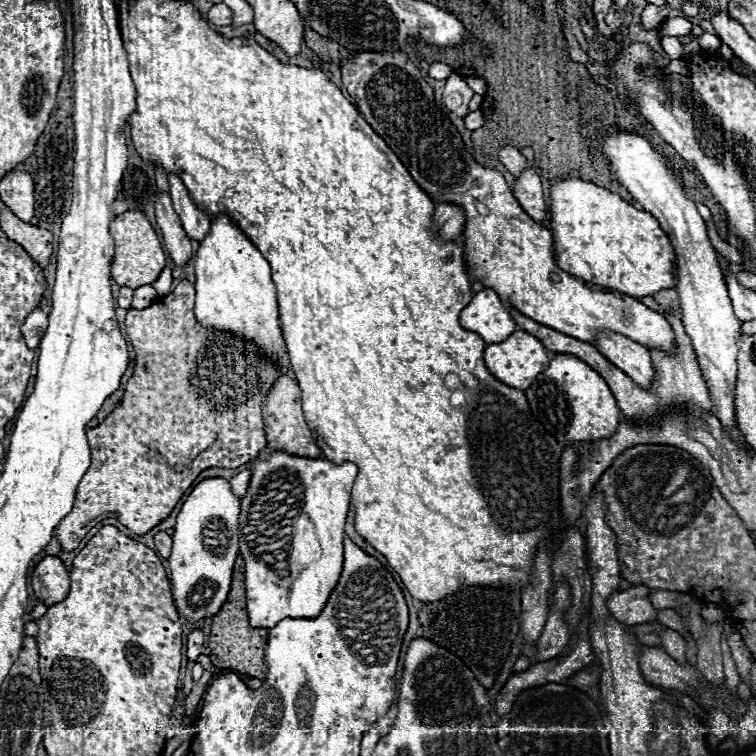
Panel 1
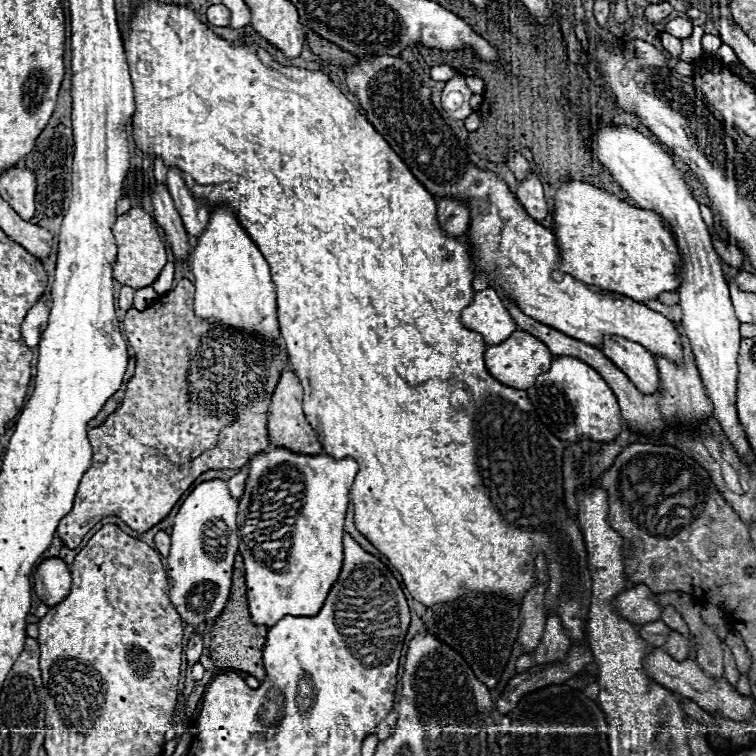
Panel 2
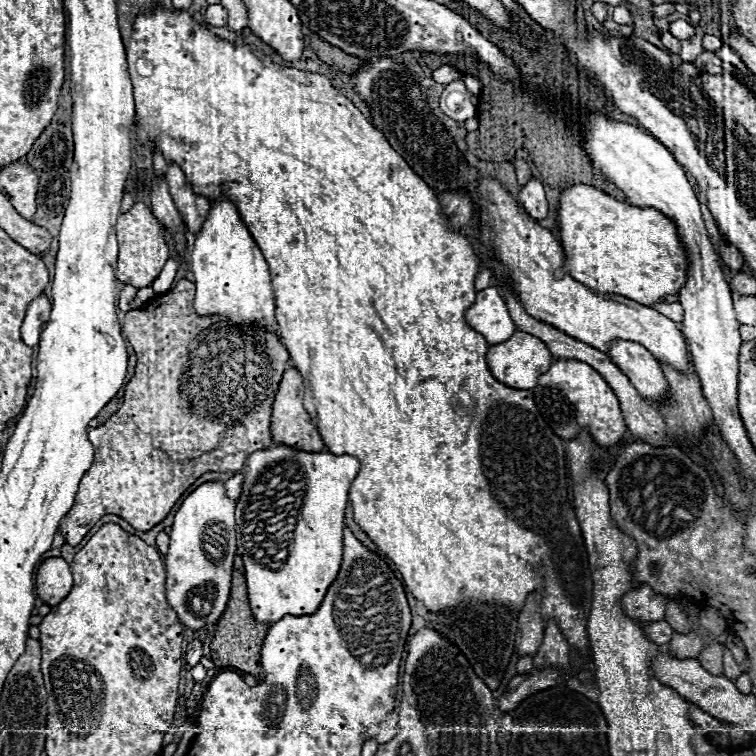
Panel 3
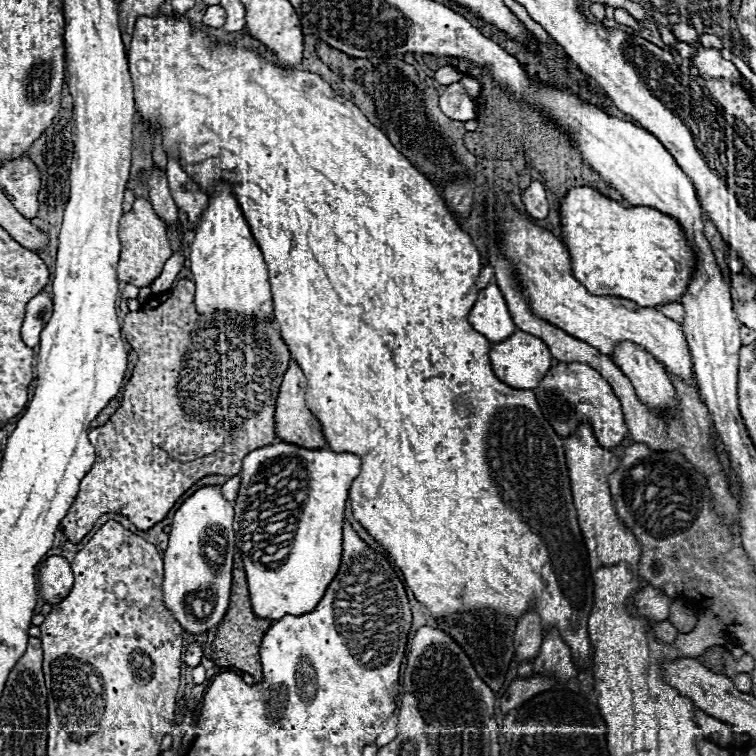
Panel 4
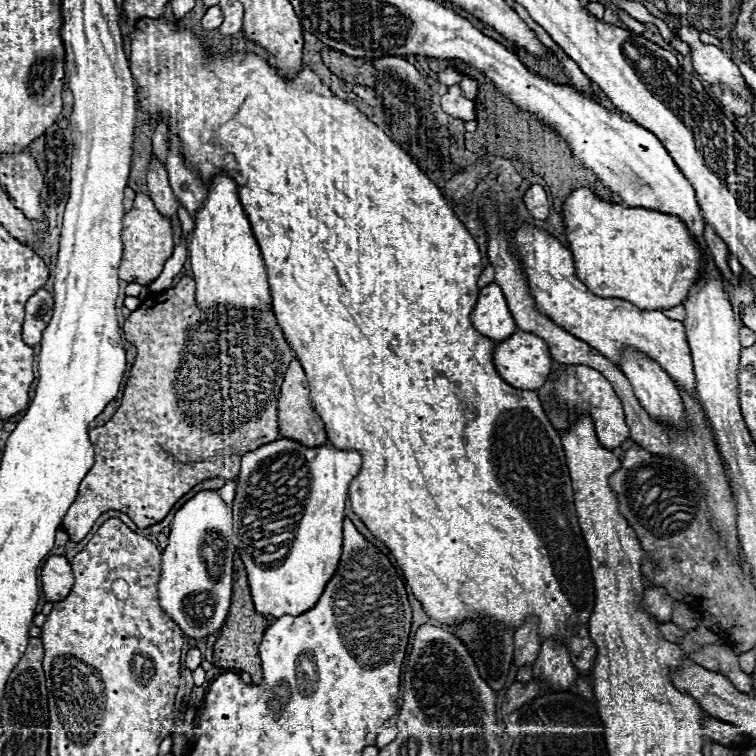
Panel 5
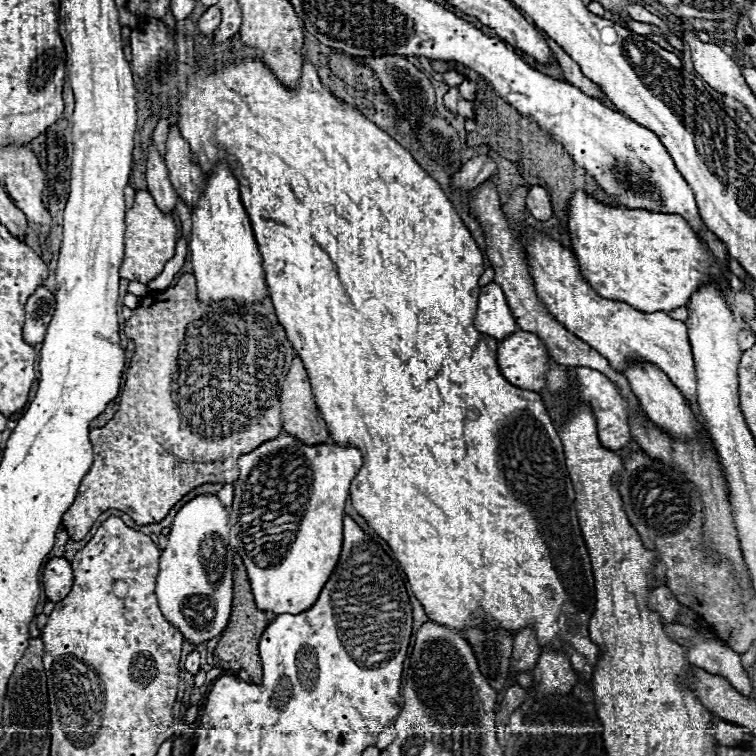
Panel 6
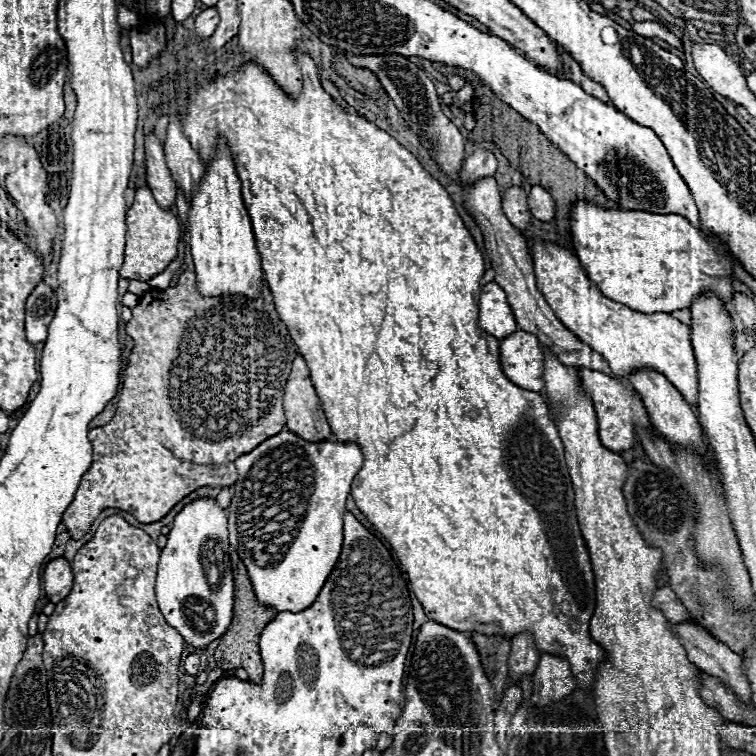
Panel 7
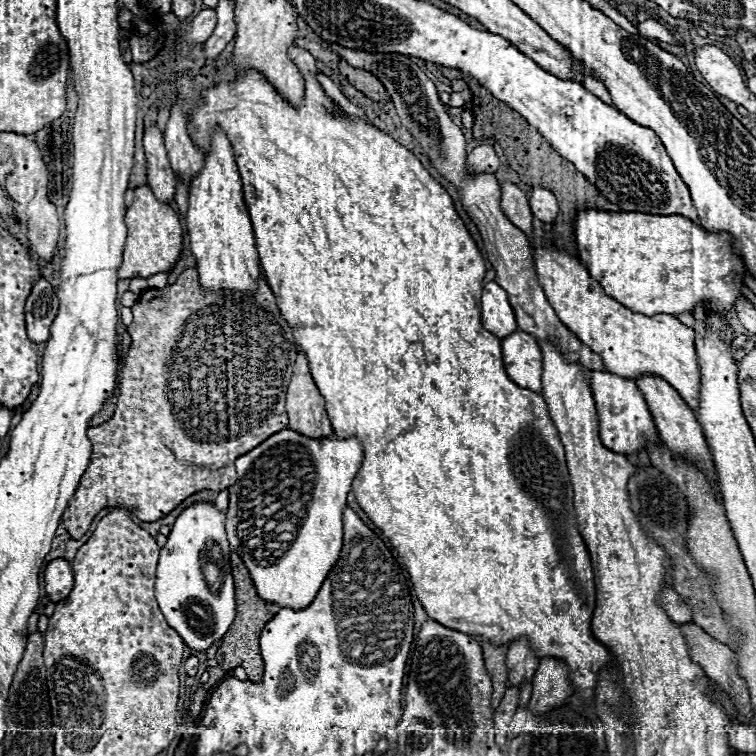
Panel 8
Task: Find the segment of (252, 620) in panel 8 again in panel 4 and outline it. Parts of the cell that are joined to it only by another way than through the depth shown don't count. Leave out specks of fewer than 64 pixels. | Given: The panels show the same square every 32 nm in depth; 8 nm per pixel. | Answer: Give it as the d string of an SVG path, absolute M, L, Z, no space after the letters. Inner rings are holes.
M240 556L234 560L234 578L232 578L232 596L230 596L230 606L216 630L216 638L212 642L212 662L220 668L236 668L242 672L252 674L256 682L262 682L262 666L260 666L260 644L262 638L272 622L256 618L250 606L250 596L248 596L248 586L246 586L246 574L244 574L244 564Z

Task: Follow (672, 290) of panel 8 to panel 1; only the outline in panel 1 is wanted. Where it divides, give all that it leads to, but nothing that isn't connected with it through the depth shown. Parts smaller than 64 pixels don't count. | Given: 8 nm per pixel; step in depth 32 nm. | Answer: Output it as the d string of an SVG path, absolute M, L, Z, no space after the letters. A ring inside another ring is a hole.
M580 178L552 184L550 230L554 262L576 278L624 292L632 298L654 296L658 290L674 288L678 282L674 276L676 254L658 220L602 186Z

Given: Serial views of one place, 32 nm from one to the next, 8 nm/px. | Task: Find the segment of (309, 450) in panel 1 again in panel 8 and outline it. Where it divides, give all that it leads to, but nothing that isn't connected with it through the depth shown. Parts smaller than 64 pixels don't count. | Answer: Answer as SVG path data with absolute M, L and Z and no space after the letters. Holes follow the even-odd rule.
M302 352L294 362L294 372L286 390L286 414L288 428L306 438L330 438L334 434L326 416L324 398L312 380L308 360Z

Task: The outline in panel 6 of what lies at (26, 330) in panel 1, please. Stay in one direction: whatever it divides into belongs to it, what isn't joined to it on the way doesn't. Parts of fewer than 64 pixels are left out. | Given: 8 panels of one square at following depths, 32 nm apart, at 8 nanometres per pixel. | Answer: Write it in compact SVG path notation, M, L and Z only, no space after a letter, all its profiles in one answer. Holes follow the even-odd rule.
M40 286L26 302L26 322L24 322L24 340L28 344L38 344L44 340L46 326L54 314L54 294Z

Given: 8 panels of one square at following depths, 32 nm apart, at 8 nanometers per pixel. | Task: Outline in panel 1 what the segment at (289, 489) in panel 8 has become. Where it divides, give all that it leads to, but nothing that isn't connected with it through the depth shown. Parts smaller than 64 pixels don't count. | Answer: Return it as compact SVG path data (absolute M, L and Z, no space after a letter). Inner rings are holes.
M272 452L266 460L258 458L254 464L252 480L240 508L240 554L246 562L246 610L252 628L272 628L284 618L316 618L324 610L328 594L332 594L342 572L344 524L356 472L358 468L352 462L336 466L326 458L296 458L284 452ZM286 526L292 528L292 534L280 538L286 544L272 544L276 540L270 538Z

